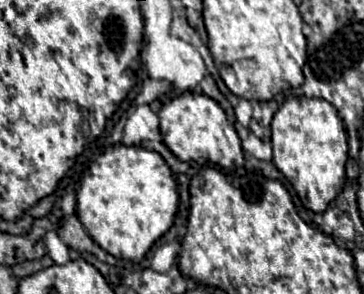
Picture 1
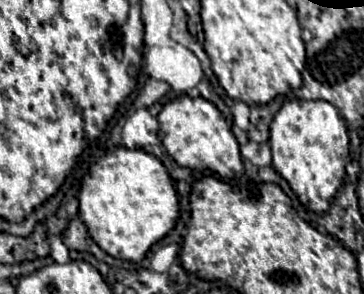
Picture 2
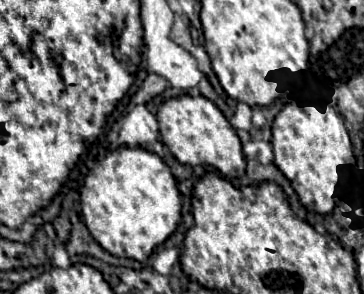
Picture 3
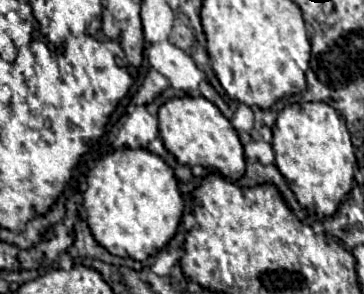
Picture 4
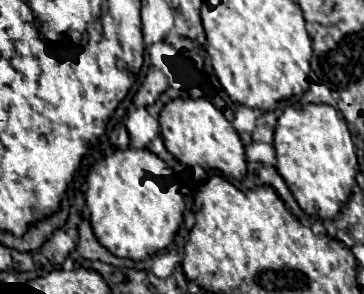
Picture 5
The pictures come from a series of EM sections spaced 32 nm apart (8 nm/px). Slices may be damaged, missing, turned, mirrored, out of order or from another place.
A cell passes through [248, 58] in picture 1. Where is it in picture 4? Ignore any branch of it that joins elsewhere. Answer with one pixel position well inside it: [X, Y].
[258, 44]

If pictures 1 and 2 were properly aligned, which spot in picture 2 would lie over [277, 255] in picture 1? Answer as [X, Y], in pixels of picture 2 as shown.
[281, 253]

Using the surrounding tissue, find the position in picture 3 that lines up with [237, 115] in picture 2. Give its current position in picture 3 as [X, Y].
[237, 114]

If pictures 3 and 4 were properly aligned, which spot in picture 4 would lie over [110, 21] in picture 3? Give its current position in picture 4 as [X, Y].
[110, 21]

